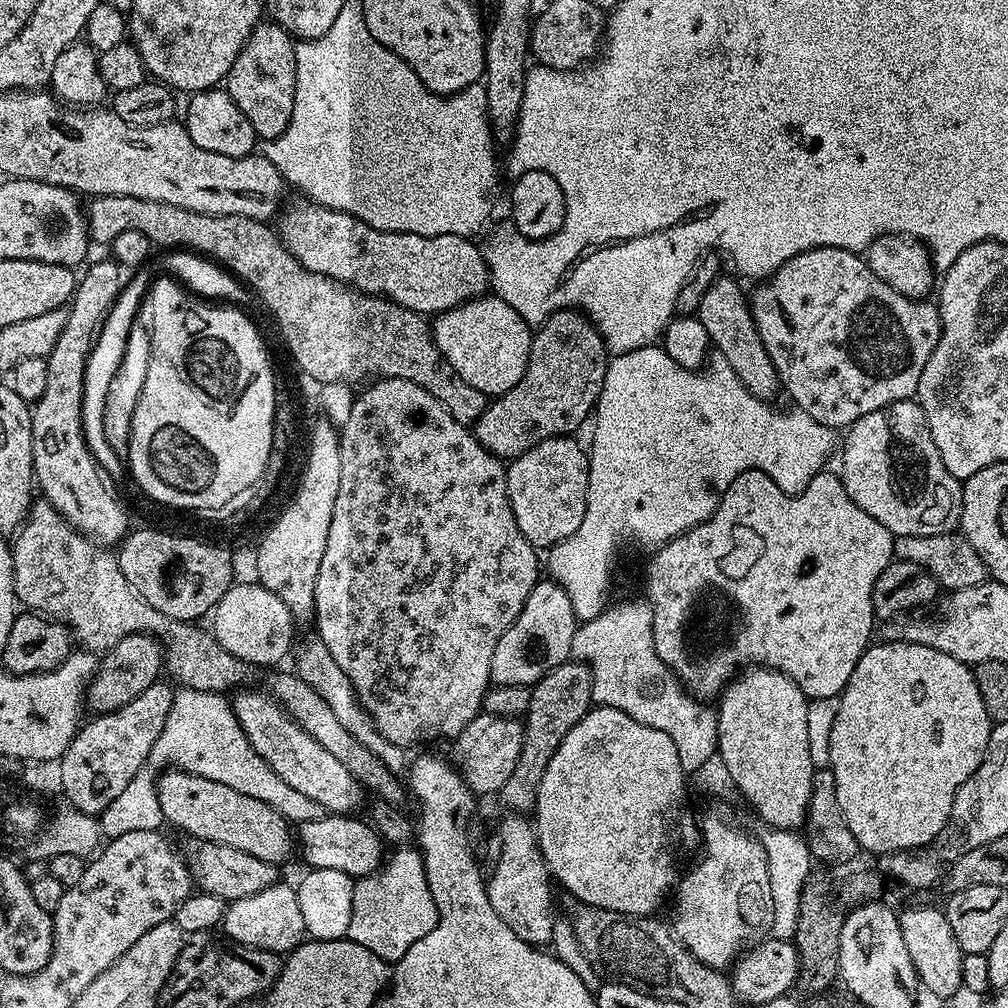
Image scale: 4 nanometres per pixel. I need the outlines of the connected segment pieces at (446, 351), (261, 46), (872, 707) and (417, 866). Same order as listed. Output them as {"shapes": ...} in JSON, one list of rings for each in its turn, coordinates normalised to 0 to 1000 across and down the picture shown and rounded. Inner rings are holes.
{"shapes":[[[[481,292],[461,302],[436,311],[428,318],[429,337],[435,347],[446,359],[446,363],[470,387],[478,387],[481,393],[491,395],[506,383],[514,383],[514,375],[522,371],[526,355],[529,326],[497,294]]],[[[259,22],[240,46],[224,76],[224,90],[240,109],[259,140],[276,137],[288,125],[294,92],[294,44],[283,28]]],[[[877,635],[866,638],[857,646],[855,653],[851,653],[851,661],[847,661],[847,669],[843,669],[843,677],[839,677],[837,686],[832,691],[831,712],[827,712],[827,724],[823,724],[821,762],[824,763],[827,778],[830,780],[835,811],[850,832],[852,840],[858,846],[861,844],[884,847],[891,844],[913,843],[916,842],[916,837],[923,835],[925,837],[942,812],[947,786],[959,773],[962,773],[975,756],[980,730],[984,726],[985,717],[978,708],[978,700],[974,700],[974,688],[970,688],[965,664],[959,659],[950,657],[950,653],[942,653],[942,649],[935,649],[935,645],[927,645],[923,641],[898,635]]],[[[409,839],[393,841],[390,846],[369,868],[352,874],[350,906],[344,927],[344,932],[363,938],[376,952],[386,954],[398,952],[415,931],[423,931],[437,910],[429,881],[423,875],[420,849]]]]}

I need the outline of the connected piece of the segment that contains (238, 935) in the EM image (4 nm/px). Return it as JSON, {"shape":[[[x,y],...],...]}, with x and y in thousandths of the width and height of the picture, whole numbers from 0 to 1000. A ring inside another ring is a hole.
{"shape":[[[275,875],[264,883],[256,883],[256,887],[248,887],[248,891],[229,894],[222,903],[221,928],[233,937],[275,946],[288,946],[296,938],[303,936],[304,926],[295,882],[282,876]]]}

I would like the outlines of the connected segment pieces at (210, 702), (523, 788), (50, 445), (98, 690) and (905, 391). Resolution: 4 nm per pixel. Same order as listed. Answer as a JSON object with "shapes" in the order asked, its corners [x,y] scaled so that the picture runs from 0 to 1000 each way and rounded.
{"shapes":[[[[180,682],[171,691],[171,703],[165,712],[165,720],[161,720],[161,728],[157,728],[157,736],[153,736],[149,744],[146,759],[140,762],[125,784],[121,784],[121,788],[117,788],[117,792],[113,792],[113,796],[109,796],[109,800],[105,800],[105,804],[97,811],[99,824],[107,833],[130,827],[132,823],[156,823],[164,816],[155,787],[155,776],[156,764],[168,760],[180,766],[203,770],[212,776],[220,776],[220,780],[228,780],[228,784],[236,784],[236,788],[256,792],[256,796],[264,796],[264,800],[276,804],[276,808],[294,819],[323,808],[315,796],[308,796],[304,788],[284,780],[284,776],[280,776],[280,772],[276,772],[276,768],[264,760],[264,756],[244,732],[236,712],[230,707],[225,689]]],[[[564,657],[556,659],[548,667],[542,668],[532,679],[527,680],[528,691],[523,710],[519,711],[520,735],[518,748],[514,748],[514,758],[510,760],[510,768],[502,775],[502,780],[494,787],[494,794],[501,798],[508,808],[524,808],[532,801],[534,780],[538,776],[538,768],[542,768],[542,760],[546,752],[554,744],[558,732],[588,701],[587,667],[583,660]]],[[[114,257],[95,258],[82,267],[69,299],[65,324],[54,347],[47,353],[46,388],[31,402],[32,466],[43,495],[62,510],[70,524],[75,524],[100,542],[115,542],[127,531],[129,521],[121,501],[111,489],[112,481],[87,445],[82,431],[82,376],[86,356],[97,339],[106,313],[117,297],[121,267]]],[[[129,629],[117,637],[108,647],[102,648],[101,654],[95,660],[95,668],[85,684],[85,698],[92,707],[102,708],[112,706],[125,696],[133,696],[141,685],[160,674],[163,658],[163,644],[158,635],[153,631]]],[[[815,244],[793,250],[788,256],[781,258],[771,270],[767,270],[765,274],[751,282],[754,283],[744,290],[744,305],[750,326],[756,335],[756,343],[760,343],[760,351],[764,351],[764,359],[768,359],[768,367],[774,376],[775,386],[780,393],[782,389],[783,395],[790,400],[787,402],[793,408],[804,411],[808,419],[820,425],[837,427],[851,415],[867,407],[875,407],[881,401],[908,394],[911,387],[911,375],[915,375],[915,367],[919,367],[919,359],[923,359],[923,351],[927,343],[931,343],[933,334],[933,308],[926,299],[924,302],[924,297],[905,298],[902,294],[891,292],[891,288],[879,284],[879,280],[875,280],[875,276],[871,276],[871,272],[863,268],[860,257],[856,253],[827,244]]]]}

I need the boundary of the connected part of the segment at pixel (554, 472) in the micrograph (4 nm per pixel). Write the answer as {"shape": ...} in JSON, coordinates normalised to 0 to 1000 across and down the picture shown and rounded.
{"shape":[[[551,433],[542,438],[534,438],[522,450],[513,452],[503,461],[504,493],[514,518],[514,526],[533,546],[543,546],[554,538],[565,534],[581,510],[581,490],[583,489],[583,448],[575,445],[575,440],[567,433]]]}

